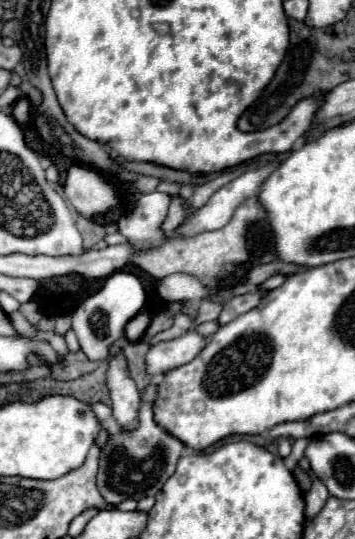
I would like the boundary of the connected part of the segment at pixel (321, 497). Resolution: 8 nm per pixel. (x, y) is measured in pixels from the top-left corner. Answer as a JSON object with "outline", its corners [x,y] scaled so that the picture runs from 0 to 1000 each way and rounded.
{"outline":[[[882,887],[876,913],[859,920],[859,935],[865,935],[859,954],[865,954],[865,961],[887,961],[904,950],[904,942],[910,942],[910,935],[915,935],[921,924],[927,924],[927,913],[921,913],[915,898],[904,891]]]}

